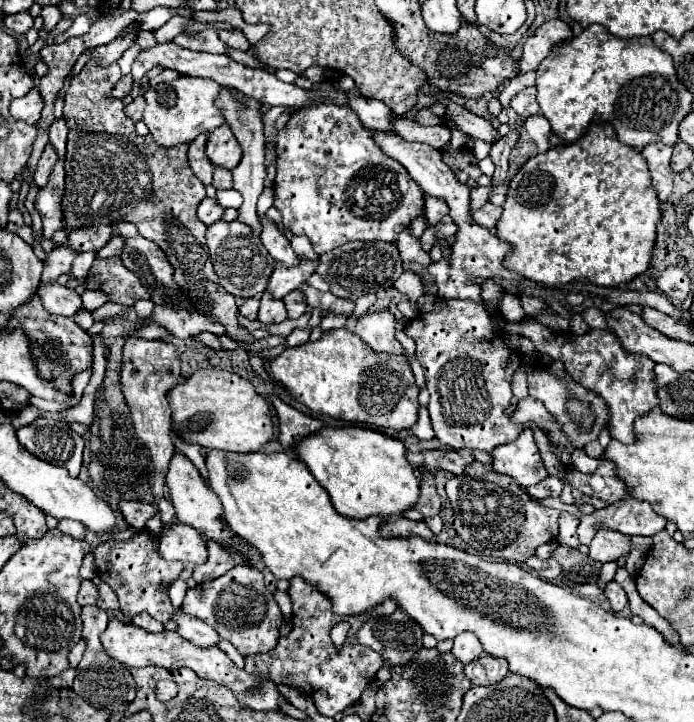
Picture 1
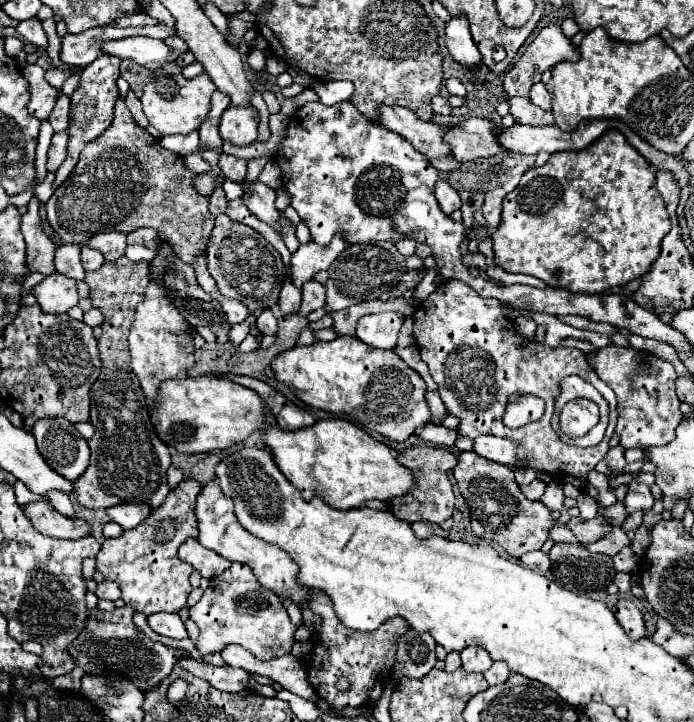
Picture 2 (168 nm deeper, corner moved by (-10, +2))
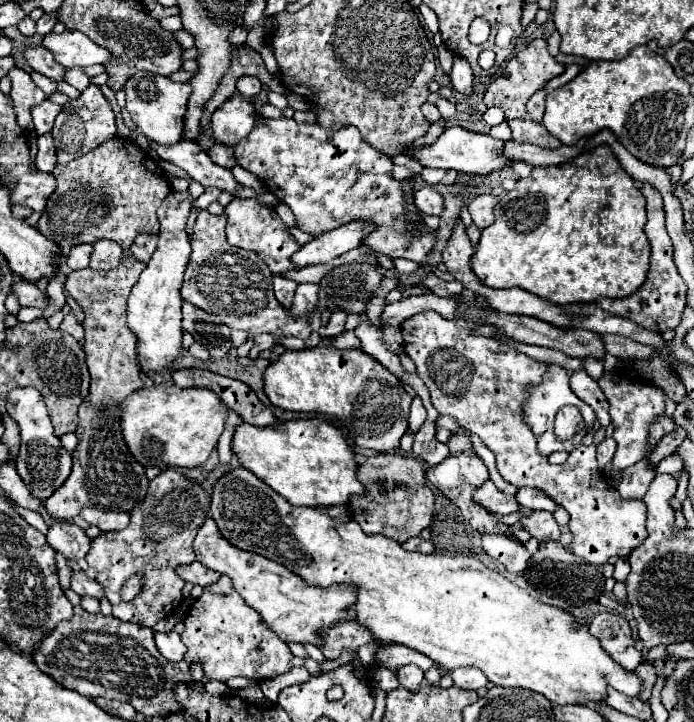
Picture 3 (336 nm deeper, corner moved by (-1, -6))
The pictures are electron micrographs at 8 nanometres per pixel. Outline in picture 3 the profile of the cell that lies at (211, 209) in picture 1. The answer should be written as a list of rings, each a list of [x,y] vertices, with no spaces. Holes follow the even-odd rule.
[[[207,187],[205,193],[203,193],[199,199],[195,199],[195,205],[197,205],[199,209],[207,209],[213,201],[217,201],[219,195],[221,195],[219,189],[215,189],[215,187]]]

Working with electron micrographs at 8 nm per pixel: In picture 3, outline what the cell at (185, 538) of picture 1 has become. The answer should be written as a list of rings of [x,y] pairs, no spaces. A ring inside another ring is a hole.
[[[193,561],[193,563],[189,563],[189,565],[179,565],[177,575],[179,575],[181,579],[191,581],[193,585],[201,585],[201,587],[211,585],[211,583],[215,583],[215,581],[221,577],[219,573],[203,567],[203,565],[197,563],[197,561]]]

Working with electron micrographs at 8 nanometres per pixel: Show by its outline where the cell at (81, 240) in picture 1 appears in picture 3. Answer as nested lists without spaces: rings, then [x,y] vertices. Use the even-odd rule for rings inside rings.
[[[99,239],[93,243],[93,253],[91,253],[91,269],[111,269],[117,267],[121,261],[123,249],[115,241]]]

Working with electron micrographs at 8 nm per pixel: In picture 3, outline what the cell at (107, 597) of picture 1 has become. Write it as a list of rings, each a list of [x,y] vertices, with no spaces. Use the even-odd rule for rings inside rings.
[[[73,571],[73,579],[71,579],[71,589],[79,595],[89,595],[89,597],[95,597],[95,599],[103,599],[105,597],[105,589],[97,583],[97,581],[91,581],[87,579],[87,575],[83,571]]]

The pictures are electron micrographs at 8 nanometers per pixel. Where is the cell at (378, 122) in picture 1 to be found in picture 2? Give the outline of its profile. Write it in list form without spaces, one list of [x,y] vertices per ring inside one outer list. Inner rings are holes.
[[[382,105],[378,109],[378,113],[380,113],[382,127],[402,135],[428,159],[430,157],[446,157],[452,153],[450,145],[444,141],[444,135],[450,129],[450,125],[436,125],[432,121],[422,121],[406,107]]]

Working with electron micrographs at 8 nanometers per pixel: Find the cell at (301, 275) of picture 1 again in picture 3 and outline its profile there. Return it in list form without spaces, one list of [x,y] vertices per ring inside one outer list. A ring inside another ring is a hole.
[[[353,221],[343,227],[337,227],[331,233],[323,233],[323,237],[315,237],[307,245],[303,245],[291,257],[291,263],[295,267],[303,269],[303,267],[333,261],[333,259],[349,253],[351,249],[359,247],[363,233],[367,233],[367,225],[363,225],[361,221]]]

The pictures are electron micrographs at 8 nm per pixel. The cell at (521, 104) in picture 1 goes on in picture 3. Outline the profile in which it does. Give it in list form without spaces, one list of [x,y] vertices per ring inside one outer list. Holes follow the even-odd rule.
[[[539,91],[535,93],[529,101],[527,101],[527,115],[533,119],[533,121],[541,121],[543,117],[543,111],[545,111],[545,91]]]

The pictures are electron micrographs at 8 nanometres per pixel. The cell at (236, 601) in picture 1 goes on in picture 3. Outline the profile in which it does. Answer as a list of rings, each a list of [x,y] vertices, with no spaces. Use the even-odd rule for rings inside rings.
[[[221,575],[217,583],[203,589],[203,595],[193,601],[183,623],[185,631],[181,633],[181,639],[187,645],[185,661],[201,663],[209,679],[227,681],[231,677],[243,675],[255,681],[263,681],[277,677],[291,667],[289,661],[293,653],[289,651],[287,643],[283,643],[275,631],[267,627],[263,617],[251,609],[243,597],[239,597],[227,575]]]

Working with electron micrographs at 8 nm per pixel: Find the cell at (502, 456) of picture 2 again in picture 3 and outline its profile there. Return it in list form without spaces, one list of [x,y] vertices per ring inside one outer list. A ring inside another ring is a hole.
[[[457,433],[451,435],[449,449],[451,449],[451,453],[463,453],[463,451],[471,451],[471,453],[475,453],[473,443],[469,441],[469,437],[465,437],[465,435],[457,435]]]

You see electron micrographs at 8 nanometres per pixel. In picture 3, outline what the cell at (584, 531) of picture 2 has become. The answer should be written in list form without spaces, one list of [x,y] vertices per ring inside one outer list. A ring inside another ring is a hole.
[[[535,511],[529,517],[521,519],[521,525],[525,525],[527,531],[541,543],[561,539],[561,527],[549,511]]]

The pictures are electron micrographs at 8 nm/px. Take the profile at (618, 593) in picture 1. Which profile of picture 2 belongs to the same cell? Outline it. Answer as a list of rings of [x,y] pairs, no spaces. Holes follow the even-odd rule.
[[[624,599],[618,601],[618,603],[612,607],[612,613],[614,613],[616,621],[624,627],[624,631],[628,633],[628,637],[640,639],[640,637],[646,635],[642,613],[640,613],[640,609],[638,609],[632,601],[624,601]]]

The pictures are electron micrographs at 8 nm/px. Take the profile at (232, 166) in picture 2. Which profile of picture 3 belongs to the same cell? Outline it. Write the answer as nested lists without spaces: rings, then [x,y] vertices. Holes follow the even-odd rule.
[[[215,143],[209,151],[209,157],[213,163],[225,167],[225,169],[233,169],[235,167],[235,155],[233,155],[233,147],[227,147],[227,145],[221,145],[221,143]]]

